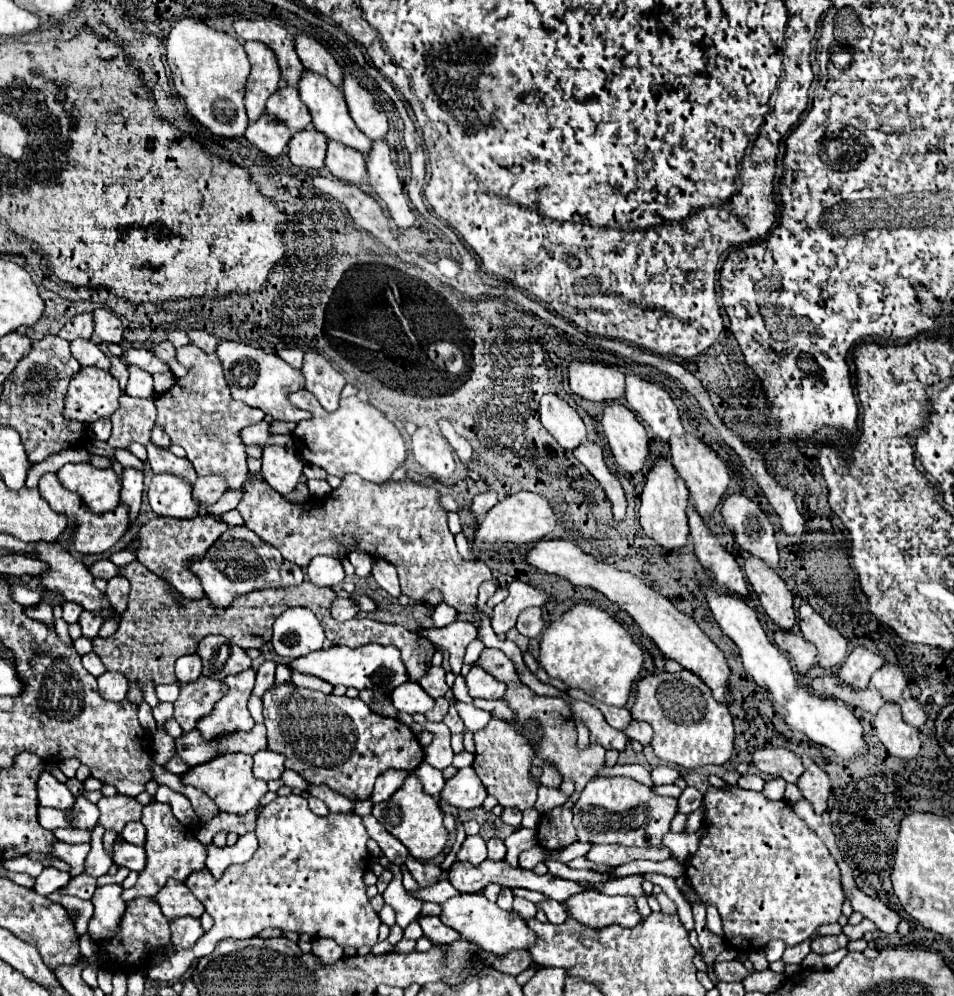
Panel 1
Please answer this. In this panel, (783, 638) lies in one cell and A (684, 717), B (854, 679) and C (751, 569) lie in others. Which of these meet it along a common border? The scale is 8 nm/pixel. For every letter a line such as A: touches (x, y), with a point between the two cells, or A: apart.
A: apart
B: apart
C: touches (787, 629)

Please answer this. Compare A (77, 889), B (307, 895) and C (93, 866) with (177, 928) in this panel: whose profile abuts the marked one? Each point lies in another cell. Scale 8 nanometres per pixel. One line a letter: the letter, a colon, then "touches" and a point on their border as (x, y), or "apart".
A: apart
B: touches (192, 945)
C: apart

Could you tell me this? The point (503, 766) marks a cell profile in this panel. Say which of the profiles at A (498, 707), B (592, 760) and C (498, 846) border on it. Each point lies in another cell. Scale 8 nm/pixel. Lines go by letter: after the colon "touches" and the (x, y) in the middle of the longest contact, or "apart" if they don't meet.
A: touches (500, 718)
B: touches (524, 737)
C: apart

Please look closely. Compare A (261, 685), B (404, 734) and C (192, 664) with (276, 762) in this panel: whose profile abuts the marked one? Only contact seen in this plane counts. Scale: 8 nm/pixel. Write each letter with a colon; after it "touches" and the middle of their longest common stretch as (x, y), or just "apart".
A: apart
B: touches (280, 754)
C: apart

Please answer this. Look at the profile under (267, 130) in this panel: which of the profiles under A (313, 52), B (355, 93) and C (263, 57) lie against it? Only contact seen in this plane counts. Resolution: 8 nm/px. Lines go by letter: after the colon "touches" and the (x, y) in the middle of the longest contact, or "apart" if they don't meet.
A: apart
B: apart
C: touches (257, 118)

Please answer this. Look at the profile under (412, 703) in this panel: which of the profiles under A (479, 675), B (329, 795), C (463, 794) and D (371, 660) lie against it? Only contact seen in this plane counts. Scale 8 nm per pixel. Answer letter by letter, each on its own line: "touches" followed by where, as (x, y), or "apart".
A: apart
B: apart
C: apart
D: touches (398, 687)

